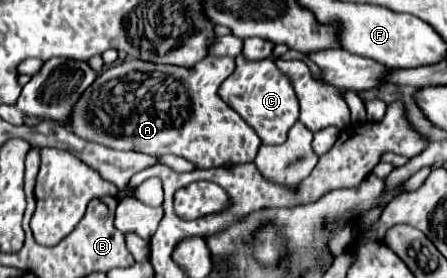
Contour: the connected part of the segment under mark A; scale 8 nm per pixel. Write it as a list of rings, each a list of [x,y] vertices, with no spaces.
[[[207,56],[193,68],[179,66],[159,66],[143,60],[129,58],[119,66],[109,66],[97,80],[83,92],[75,104],[71,130],[91,142],[99,142],[113,150],[135,150],[143,154],[175,154],[185,152],[185,160],[193,162],[197,168],[215,168],[225,164],[245,164],[253,162],[257,148],[261,144],[255,130],[219,96],[219,84],[233,72],[235,62],[229,56]]]

